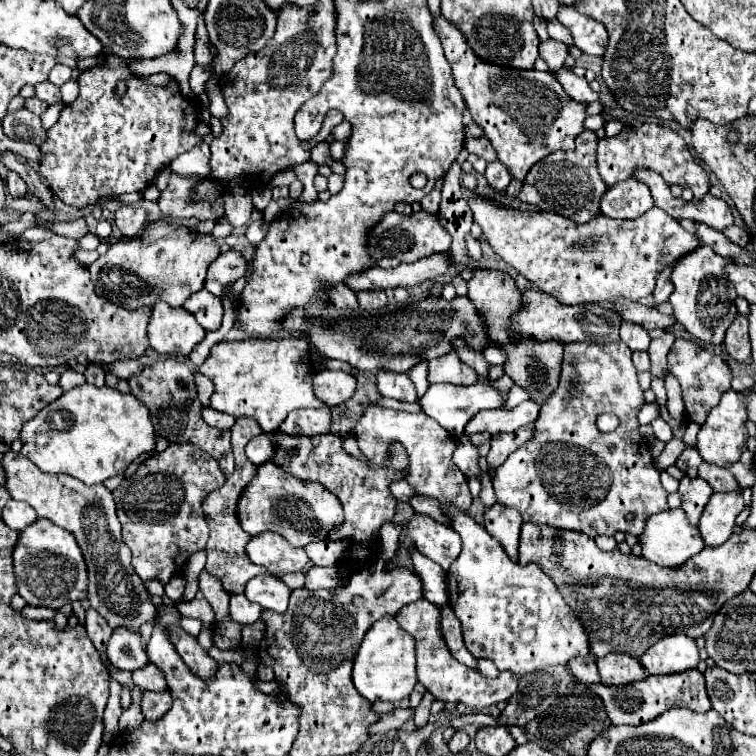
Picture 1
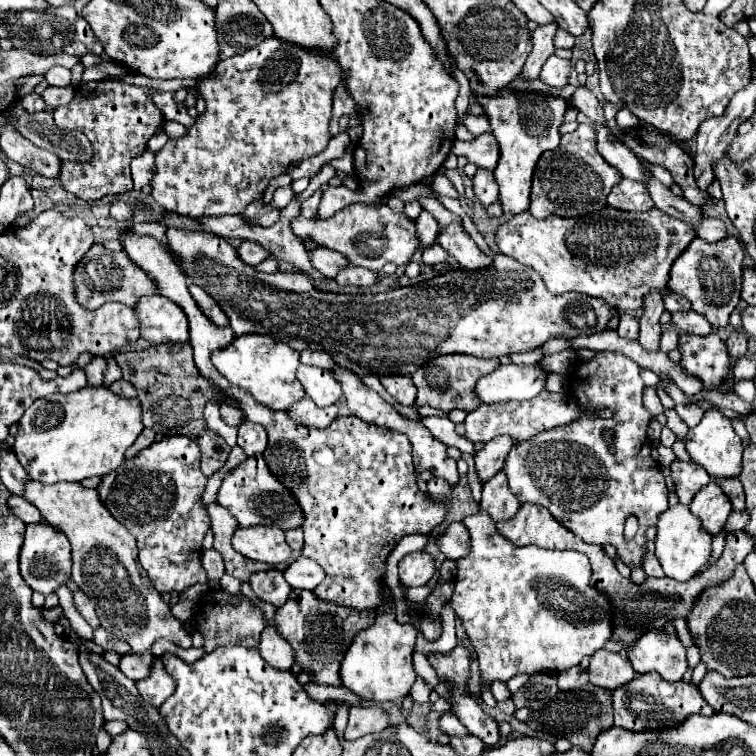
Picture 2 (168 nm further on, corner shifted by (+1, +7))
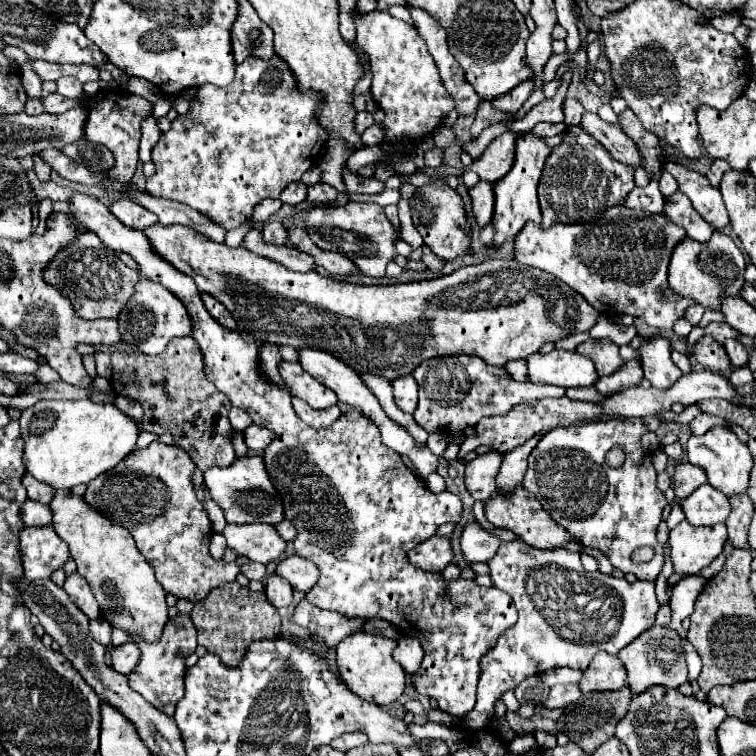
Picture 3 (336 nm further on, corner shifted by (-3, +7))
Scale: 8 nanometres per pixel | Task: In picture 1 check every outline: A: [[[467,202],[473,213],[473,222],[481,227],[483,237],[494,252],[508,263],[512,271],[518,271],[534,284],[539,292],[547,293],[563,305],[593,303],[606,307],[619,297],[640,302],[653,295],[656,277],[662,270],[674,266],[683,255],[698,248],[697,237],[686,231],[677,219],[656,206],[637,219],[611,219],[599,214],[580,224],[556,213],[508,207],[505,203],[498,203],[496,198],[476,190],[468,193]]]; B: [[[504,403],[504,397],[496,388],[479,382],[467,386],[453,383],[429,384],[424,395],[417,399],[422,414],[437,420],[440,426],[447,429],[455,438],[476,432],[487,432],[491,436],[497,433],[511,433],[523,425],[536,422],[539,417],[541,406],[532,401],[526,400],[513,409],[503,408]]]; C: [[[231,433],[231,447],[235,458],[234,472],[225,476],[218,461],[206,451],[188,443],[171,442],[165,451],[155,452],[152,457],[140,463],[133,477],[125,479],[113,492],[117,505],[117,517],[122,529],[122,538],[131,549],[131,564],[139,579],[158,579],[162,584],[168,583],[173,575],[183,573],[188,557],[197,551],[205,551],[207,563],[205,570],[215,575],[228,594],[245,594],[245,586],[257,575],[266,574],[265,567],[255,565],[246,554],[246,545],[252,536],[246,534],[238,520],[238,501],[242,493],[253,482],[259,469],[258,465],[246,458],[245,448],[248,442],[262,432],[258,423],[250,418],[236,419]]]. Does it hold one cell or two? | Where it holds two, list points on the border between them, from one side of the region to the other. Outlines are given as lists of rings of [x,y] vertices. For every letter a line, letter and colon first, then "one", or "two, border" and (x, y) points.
A: one
B: two, border (502, 408), (484, 408), (480, 410), (464, 426), (465, 433)
C: two, border (226, 476), (220, 486), (209, 491), (202, 499), (202, 514), (208, 528), (203, 550)

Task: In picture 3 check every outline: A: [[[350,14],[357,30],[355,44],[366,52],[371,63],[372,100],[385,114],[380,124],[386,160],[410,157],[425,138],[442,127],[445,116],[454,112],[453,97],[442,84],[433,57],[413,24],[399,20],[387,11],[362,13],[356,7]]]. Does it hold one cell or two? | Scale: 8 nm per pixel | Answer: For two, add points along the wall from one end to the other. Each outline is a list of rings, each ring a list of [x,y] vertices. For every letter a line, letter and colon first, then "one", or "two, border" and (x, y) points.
A: one

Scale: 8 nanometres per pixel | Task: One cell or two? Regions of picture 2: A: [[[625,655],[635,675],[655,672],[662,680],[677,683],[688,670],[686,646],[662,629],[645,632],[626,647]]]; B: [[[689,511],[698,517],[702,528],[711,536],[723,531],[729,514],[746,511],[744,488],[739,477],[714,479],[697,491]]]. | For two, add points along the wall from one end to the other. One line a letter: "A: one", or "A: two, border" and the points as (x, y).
A: one
B: two, border (713, 481), (728, 498), (732, 510)

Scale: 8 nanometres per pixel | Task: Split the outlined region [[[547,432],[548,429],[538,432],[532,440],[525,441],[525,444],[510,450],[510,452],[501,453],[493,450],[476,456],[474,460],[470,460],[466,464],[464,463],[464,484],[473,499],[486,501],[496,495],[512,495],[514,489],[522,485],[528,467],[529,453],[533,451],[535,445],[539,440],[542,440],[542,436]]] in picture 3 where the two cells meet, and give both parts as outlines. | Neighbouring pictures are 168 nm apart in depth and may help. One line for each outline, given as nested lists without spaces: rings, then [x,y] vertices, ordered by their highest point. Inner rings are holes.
[[[548,429],[538,432],[532,440],[527,440],[520,447],[505,453],[496,477],[496,495],[512,495],[514,489],[522,485],[528,467],[529,453],[547,432]]]
[[[489,451],[470,460],[464,467],[464,484],[475,501],[496,496],[496,477],[505,453]]]

